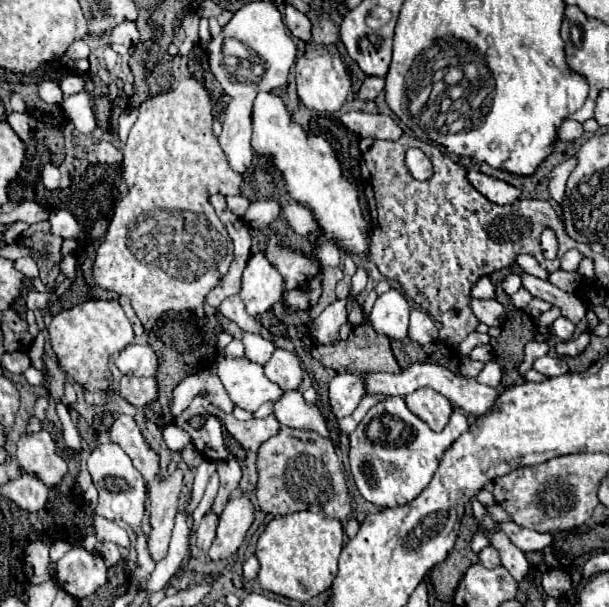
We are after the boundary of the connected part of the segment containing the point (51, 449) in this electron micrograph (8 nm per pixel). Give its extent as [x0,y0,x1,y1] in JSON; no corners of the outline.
[17,430,67,488]

